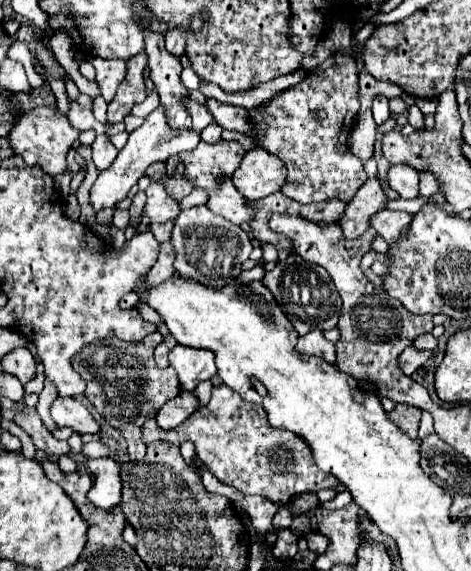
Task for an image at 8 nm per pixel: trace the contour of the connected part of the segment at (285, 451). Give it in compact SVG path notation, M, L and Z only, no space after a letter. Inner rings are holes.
M225 384L213 386L213 396L211 396L209 404L199 408L195 414L191 414L179 428L169 431L161 430L155 424L155 420L151 418L145 422L141 436L143 436L145 444L149 444L151 440L165 440L174 444L193 440L199 460L207 466L207 470L219 482L233 486L233 488L241 490L243 494L259 494L267 500L271 500L273 504L279 506L279 514L285 510L285 504L295 494L317 492L323 488L339 486L339 480L335 480L335 476L331 476L327 472L319 472L319 466L315 464L315 458L311 456L311 448L307 448L307 444L303 444L303 440L299 440L299 436L295 436L293 432L283 432L283 428L271 428L271 424L267 424L267 412L263 412L263 408L259 408L257 404L247 404L237 392L231 392L231 388L227 388Z

